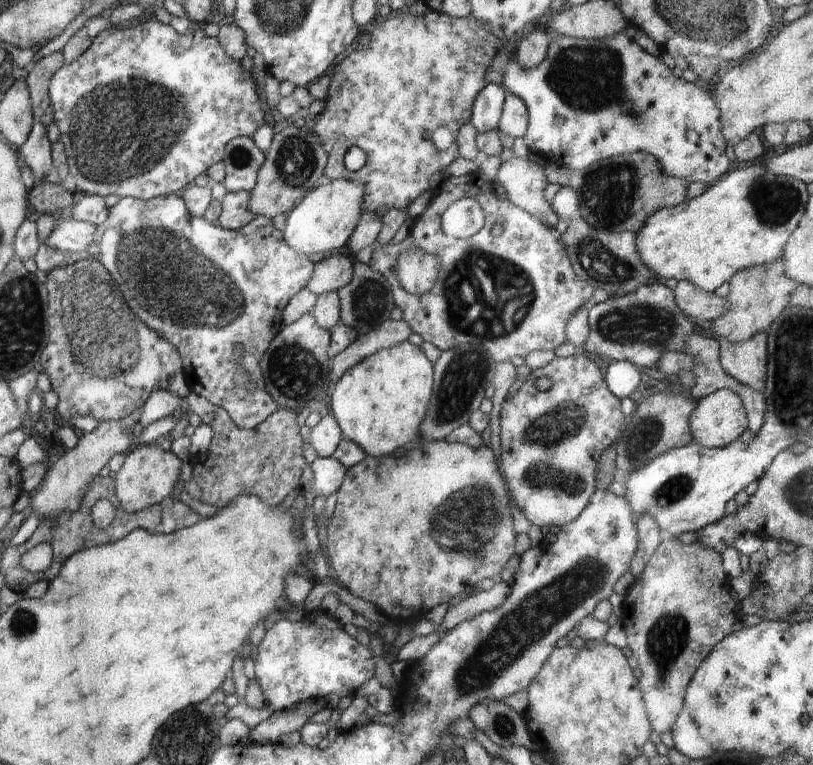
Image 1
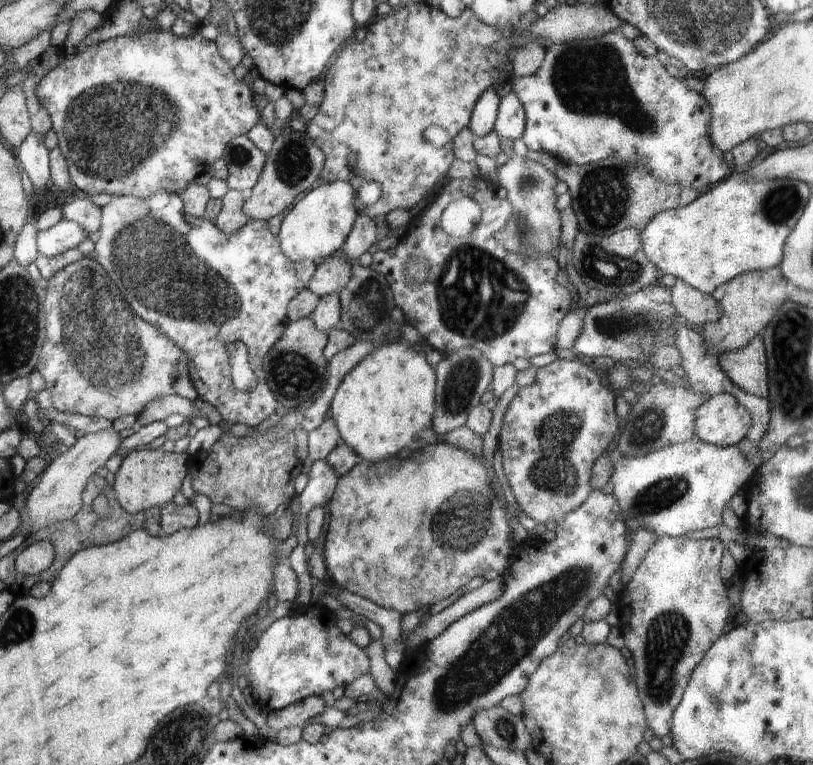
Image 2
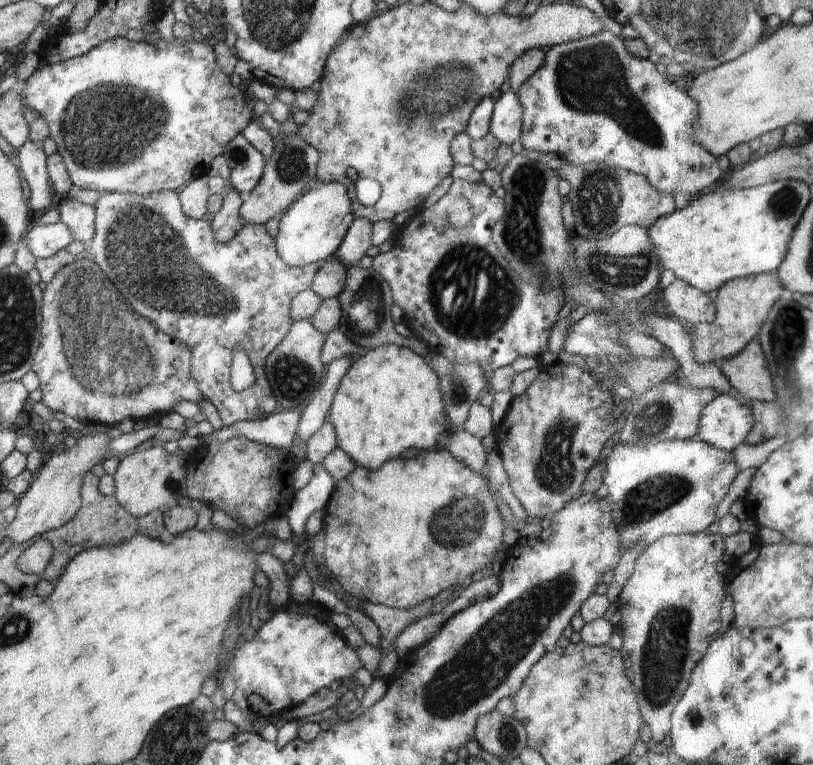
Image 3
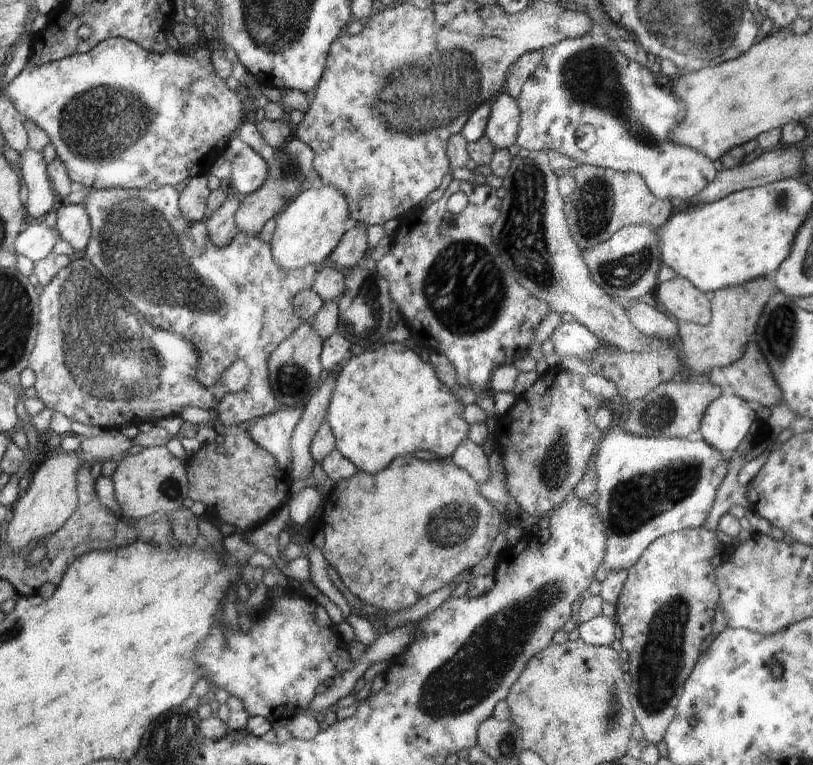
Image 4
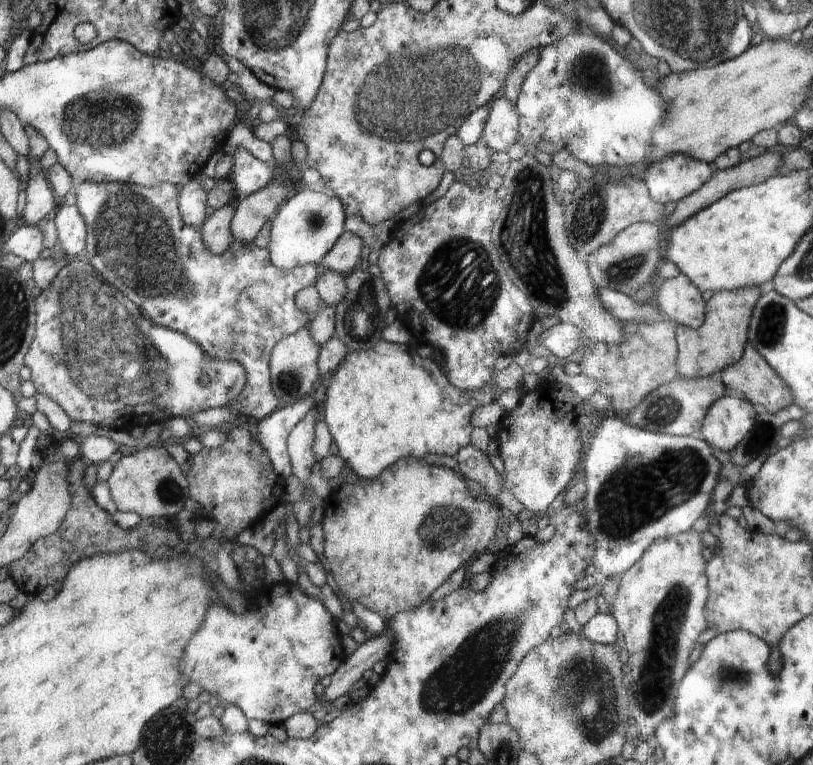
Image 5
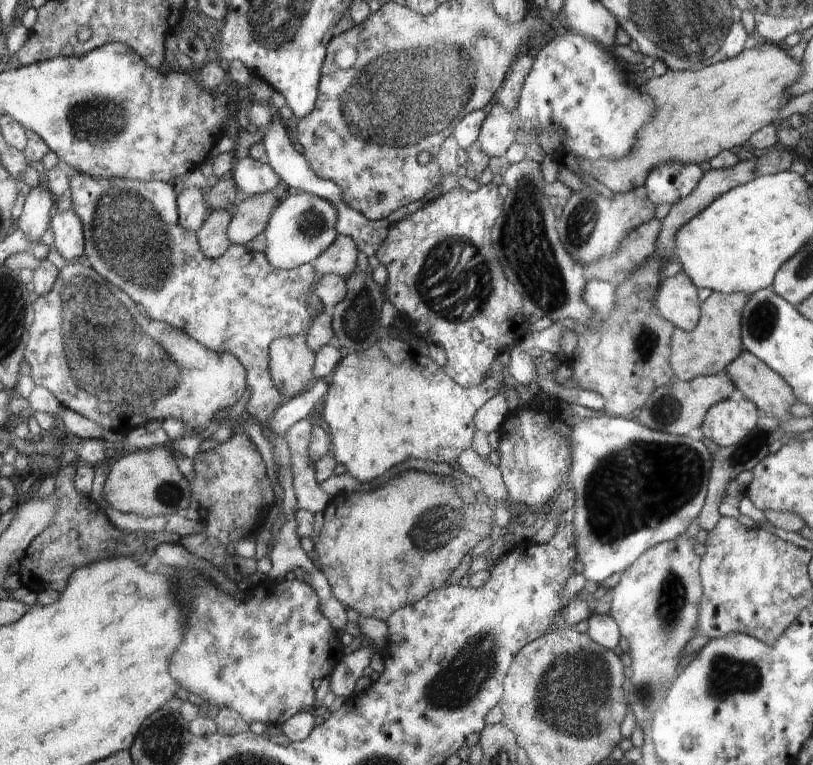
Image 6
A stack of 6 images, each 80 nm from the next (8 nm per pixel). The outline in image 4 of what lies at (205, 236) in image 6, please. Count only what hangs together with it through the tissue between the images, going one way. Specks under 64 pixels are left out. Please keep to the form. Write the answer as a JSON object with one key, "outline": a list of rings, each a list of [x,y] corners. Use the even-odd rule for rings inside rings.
{"outline":[[[232,191],[224,205],[214,213],[209,214],[205,221],[209,237],[218,248],[229,246],[235,236],[240,233],[234,224],[234,216],[240,207],[240,202],[240,197]]]}

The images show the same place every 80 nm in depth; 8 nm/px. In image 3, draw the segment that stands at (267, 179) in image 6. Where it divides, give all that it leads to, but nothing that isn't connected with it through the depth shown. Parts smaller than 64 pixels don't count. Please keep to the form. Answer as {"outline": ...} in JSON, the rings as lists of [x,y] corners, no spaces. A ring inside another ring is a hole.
{"outline":[[[239,135],[225,148],[224,159],[231,171],[228,187],[244,196],[264,178],[264,156],[244,136]]]}

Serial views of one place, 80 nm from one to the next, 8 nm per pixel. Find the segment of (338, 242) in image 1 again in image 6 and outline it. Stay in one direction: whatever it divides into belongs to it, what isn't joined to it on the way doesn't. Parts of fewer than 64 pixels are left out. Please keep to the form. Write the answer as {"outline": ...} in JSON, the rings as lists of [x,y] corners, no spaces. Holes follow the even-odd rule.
{"outline":[[[293,192],[276,206],[264,234],[266,237],[265,256],[277,269],[290,270],[312,263],[337,240],[337,220],[340,213],[337,206],[325,198],[309,192]]]}

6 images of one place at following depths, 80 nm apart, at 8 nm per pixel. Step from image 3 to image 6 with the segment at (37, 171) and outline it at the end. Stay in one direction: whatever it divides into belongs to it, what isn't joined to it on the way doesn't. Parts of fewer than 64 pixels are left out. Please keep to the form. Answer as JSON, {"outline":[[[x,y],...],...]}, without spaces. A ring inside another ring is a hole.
{"outline":[[[40,184],[25,188],[25,195],[25,204],[20,217],[16,220],[16,226],[38,242],[42,233],[49,227],[50,210],[54,206],[52,193],[48,187]]]}

